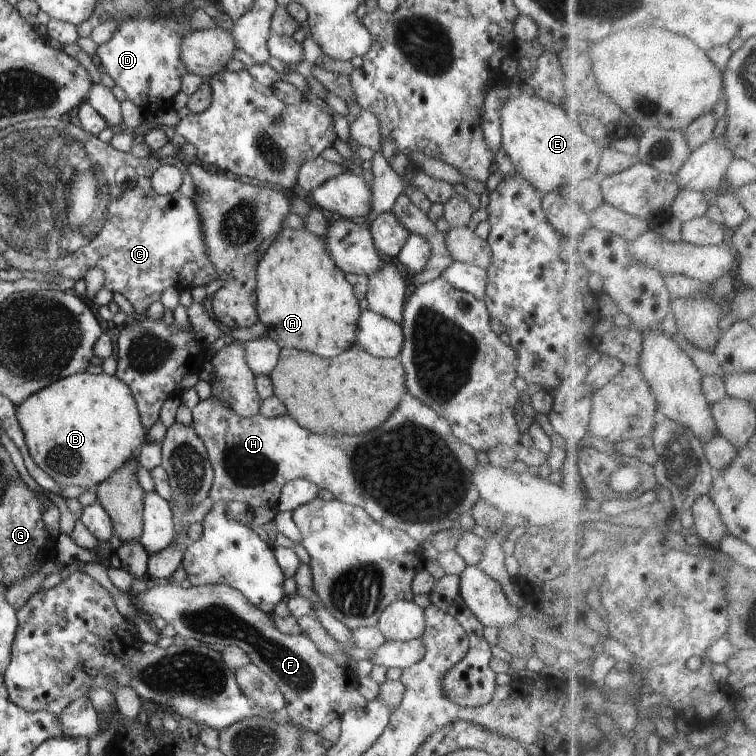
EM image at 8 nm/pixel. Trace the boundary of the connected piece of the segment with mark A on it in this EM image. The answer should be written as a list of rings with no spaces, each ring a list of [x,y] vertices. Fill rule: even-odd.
[[[284,227],[274,235],[274,241],[257,262],[256,310],[259,321],[266,327],[266,336],[278,346],[304,350],[322,358],[338,356],[355,343],[357,322],[361,315],[359,299],[353,286],[346,280],[346,273],[336,266],[328,254],[324,238],[304,228]]]

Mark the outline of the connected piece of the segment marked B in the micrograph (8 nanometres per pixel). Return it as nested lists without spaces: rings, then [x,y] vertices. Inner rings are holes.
[[[86,371],[74,373],[70,376],[61,378],[47,387],[31,394],[26,400],[19,405],[15,405],[16,416],[24,433],[24,438],[32,457],[32,460],[47,474],[50,475],[60,486],[74,485],[85,490],[96,488],[101,482],[104,482],[115,470],[118,470],[129,459],[140,454],[142,446],[149,443],[146,435],[148,429],[142,424],[136,401],[132,396],[132,391],[116,375],[107,375],[106,373],[91,374]]]

